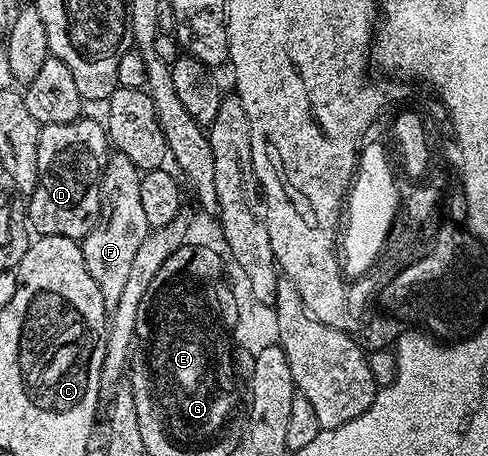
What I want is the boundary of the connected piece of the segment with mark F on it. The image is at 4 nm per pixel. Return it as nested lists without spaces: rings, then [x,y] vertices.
[[[115,152],[108,157],[99,180],[99,222],[81,239],[85,268],[89,268],[89,276],[97,280],[103,303],[109,308],[121,296],[121,288],[125,288],[125,280],[133,269],[133,256],[137,256],[137,248],[141,248],[149,233],[141,205],[140,177],[141,171],[133,164],[133,160],[129,160],[129,156]]]

